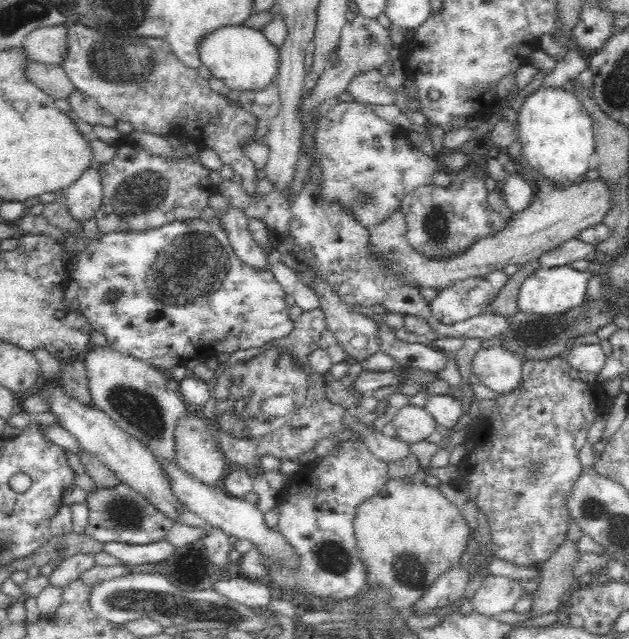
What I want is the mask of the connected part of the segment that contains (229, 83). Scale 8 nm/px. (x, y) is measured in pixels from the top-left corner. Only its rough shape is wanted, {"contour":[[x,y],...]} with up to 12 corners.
{"contour":[[221,26],[199,40],[201,66],[227,89],[263,90],[280,52],[263,31]]}

